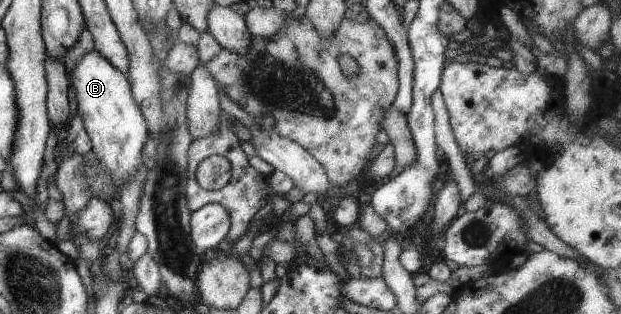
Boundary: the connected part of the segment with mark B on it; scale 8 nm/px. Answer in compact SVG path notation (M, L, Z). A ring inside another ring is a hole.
M95 48L74 65L69 83L75 91L77 113L89 138L91 152L97 155L99 163L109 177L113 177L119 190L125 185L127 177L143 165L141 149L148 139L147 123L134 103L130 83Z

